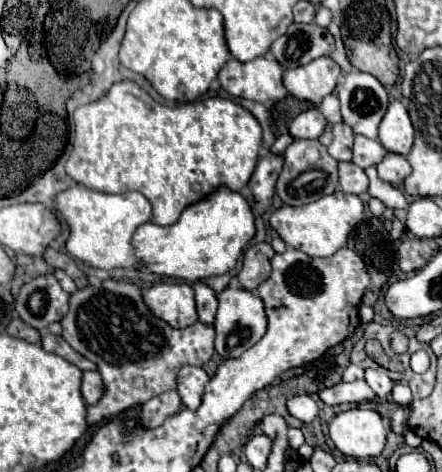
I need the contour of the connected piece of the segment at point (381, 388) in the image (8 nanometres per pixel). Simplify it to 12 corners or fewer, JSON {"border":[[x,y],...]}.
{"border":[[365,369],[365,381],[375,395],[391,393],[393,381],[385,369]]}

